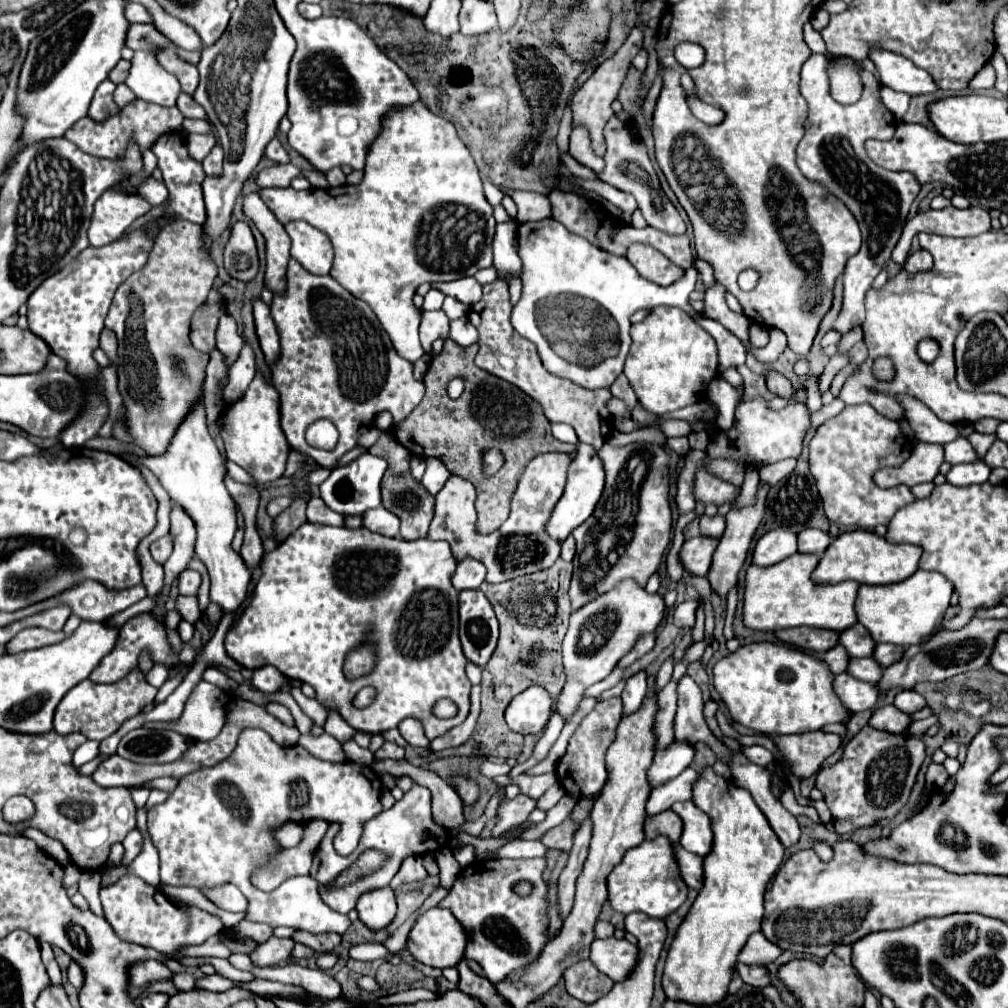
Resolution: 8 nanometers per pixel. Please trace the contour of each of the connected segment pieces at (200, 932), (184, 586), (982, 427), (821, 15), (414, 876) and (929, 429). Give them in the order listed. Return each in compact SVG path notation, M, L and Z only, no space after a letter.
M126 875L114 883L114 886L100 890L100 900L104 908L104 918L118 934L118 938L122 938L124 942L154 948L162 954L174 954L180 946L186 944L204 944L210 936L216 936L224 930L224 924L218 916L208 914L200 908L190 908L188 912L182 912L166 898L166 894L132 875Z
M184 570L178 576L178 590L180 595L190 596L190 594L198 594L198 586L200 586L200 574L196 570Z
M984 418L984 420L978 420L976 424L974 424L974 430L978 430L978 432L984 432L984 434L994 434L996 432L996 428L998 428L998 420L994 420L994 418Z
M822 8L816 10L814 16L812 16L812 20L810 20L810 22L812 22L812 28L814 28L816 32L822 32L822 28L826 28L826 24L828 24L828 18L830 18L830 16L828 16L826 10L822 10Z
M410 856L410 858L406 858L406 860L402 862L398 874L396 874L396 876L392 878L392 882L390 882L390 888L396 890L396 888L400 888L400 886L404 886L404 884L424 880L426 876L428 876L428 872L426 872L426 868L424 868L424 864L422 864L422 858L420 858L420 856Z
M900 396L898 400L904 406L906 420L910 422L918 440L946 444L946 442L956 440L960 436L954 424L946 424L946 422L938 420L922 402L908 398L908 396Z

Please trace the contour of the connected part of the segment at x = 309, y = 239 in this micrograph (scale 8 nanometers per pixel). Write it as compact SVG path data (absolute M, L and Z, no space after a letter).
M288 222L286 232L292 240L290 254L310 274L328 274L332 266L332 244L330 240L306 222Z

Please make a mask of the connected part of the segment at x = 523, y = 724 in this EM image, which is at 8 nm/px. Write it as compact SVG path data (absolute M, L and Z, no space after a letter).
M530 686L512 698L506 708L506 722L514 732L538 734L550 718L550 694L540 686Z

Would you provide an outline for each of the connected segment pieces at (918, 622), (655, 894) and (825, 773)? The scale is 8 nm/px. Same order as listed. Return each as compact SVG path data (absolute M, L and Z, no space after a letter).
M916 570L910 580L888 584L888 586L860 586L856 598L856 616L858 622L870 632L872 640L898 644L898 646L912 646L926 642L942 624L942 618L950 606L950 596L954 586L938 574L928 570Z
M658 836L654 840L644 840L642 844L630 848L622 862L614 866L608 876L608 902L612 910L620 914L644 912L650 918L666 918L676 912L688 894L688 886L680 878L672 842L666 836Z
M864 726L844 748L842 758L826 766L816 776L816 788L824 794L824 802L828 804L832 812L832 824L836 834L848 834L860 826L872 826L878 820L892 818L906 802L912 790L912 784L916 780L916 774L924 762L924 744L908 734L890 734L882 730L874 730L870 726Z

